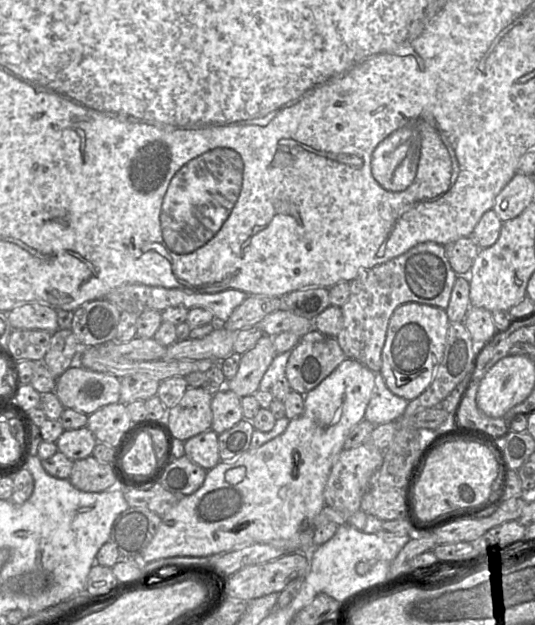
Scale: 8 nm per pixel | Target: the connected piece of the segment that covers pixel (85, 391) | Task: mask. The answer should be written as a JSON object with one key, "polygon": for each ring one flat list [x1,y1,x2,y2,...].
{"polygon":[[74,364,57,379,54,392,65,409,73,409,89,416,106,405,120,402,120,379]]}

